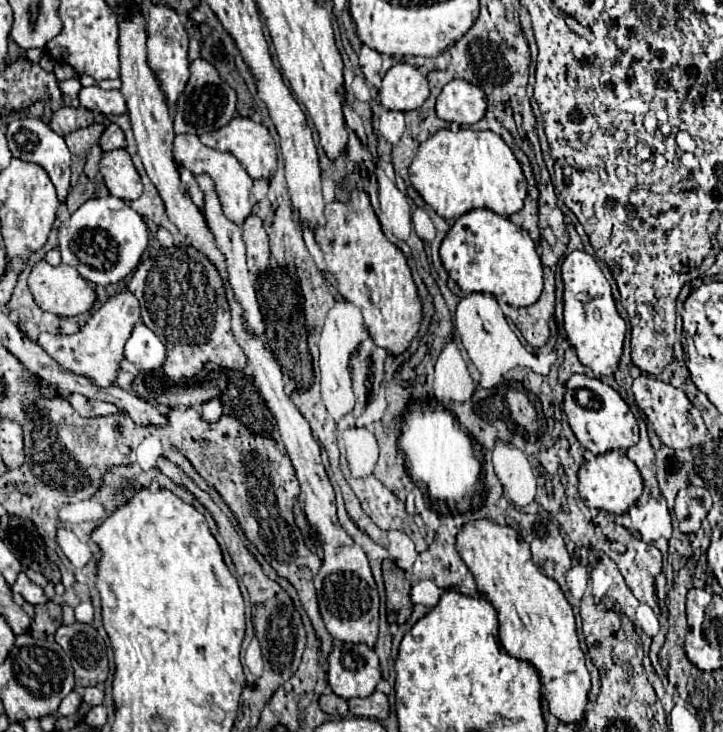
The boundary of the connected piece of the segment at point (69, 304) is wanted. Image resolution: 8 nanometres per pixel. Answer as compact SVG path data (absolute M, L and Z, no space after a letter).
M38 260L32 266L32 272L28 276L28 288L30 288L38 308L42 308L44 312L56 314L56 316L84 314L92 308L94 298L96 298L94 290L88 288L88 282L82 280L82 276L78 276L78 270L74 266L68 266L68 264L50 266L46 260Z

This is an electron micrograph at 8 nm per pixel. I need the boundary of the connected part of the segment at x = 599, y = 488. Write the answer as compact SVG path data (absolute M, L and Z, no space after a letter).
M610 450L592 460L584 460L578 472L578 494L588 508L598 508L614 514L624 514L642 494L642 478L636 464L622 452Z

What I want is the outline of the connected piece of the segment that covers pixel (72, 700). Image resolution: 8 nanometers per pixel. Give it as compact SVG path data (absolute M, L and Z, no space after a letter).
M72 692L68 698L62 700L62 704L60 704L56 716L68 716L68 714L74 714L74 712L78 710L78 704L80 704L80 698Z

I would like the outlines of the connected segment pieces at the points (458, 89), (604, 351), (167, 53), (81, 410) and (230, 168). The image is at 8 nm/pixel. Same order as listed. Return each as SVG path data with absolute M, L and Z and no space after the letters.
M452 80L442 88L436 100L436 114L446 122L468 126L484 118L486 106L488 98L484 90L466 80Z
M574 250L562 262L562 282L564 282L564 330L568 342L574 346L580 362L588 366L596 376L614 374L622 354L626 324L616 310L608 280L604 278L600 266L590 254L586 254L584 250Z
M148 4L148 66L154 72L168 104L176 106L178 96L184 92L190 70L188 70L188 34L180 22L180 16L164 6Z
M72 394L70 404L82 418L96 418L96 416L108 416L108 414L118 412L118 408L114 404L108 404L104 400L88 400L82 394Z
M176 136L174 138L174 160L184 166L186 170L190 170L192 174L210 174L212 180L216 182L216 192L222 204L222 212L224 216L234 222L236 226L242 226L244 220L252 214L252 208L256 204L254 194L252 194L252 180L248 176L248 172L242 168L242 164L228 152L216 152L212 148L206 148L200 144L198 136Z

